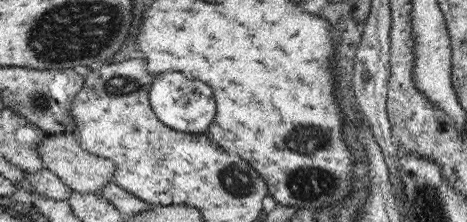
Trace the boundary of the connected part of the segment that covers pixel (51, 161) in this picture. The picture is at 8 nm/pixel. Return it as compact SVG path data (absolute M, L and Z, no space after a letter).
M75 134L47 135L38 147L39 158L42 158L44 168L49 169L65 181L74 191L85 193L99 193L104 186L114 180L116 164L101 158L98 155L90 154L85 150Z

